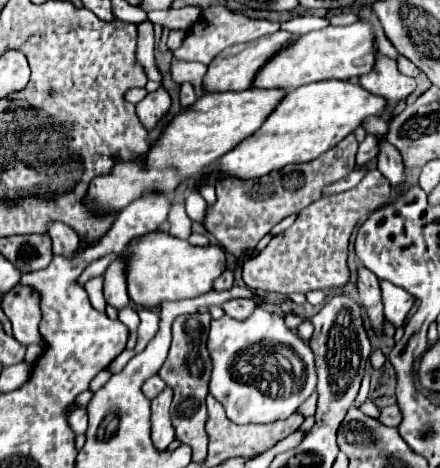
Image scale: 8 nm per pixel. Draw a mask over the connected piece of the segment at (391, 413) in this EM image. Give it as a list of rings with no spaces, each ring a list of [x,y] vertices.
[[[391,405],[391,407],[381,409],[379,421],[381,421],[381,423],[385,423],[387,427],[397,427],[397,425],[401,423],[401,413],[399,413],[399,407],[397,407],[397,405]]]

